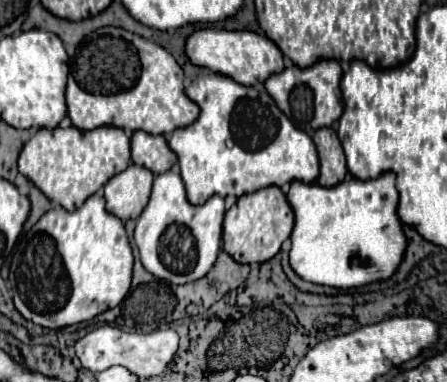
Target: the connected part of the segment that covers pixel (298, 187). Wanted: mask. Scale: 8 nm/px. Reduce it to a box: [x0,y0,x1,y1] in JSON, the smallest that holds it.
[287,173,407,289]

